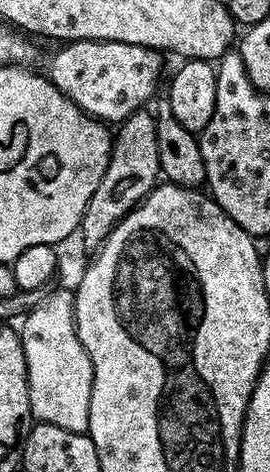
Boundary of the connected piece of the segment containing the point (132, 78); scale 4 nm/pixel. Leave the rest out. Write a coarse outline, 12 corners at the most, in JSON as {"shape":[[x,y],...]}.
{"shape":[[75,40],[48,78],[96,120],[154,96],[163,53]]}

